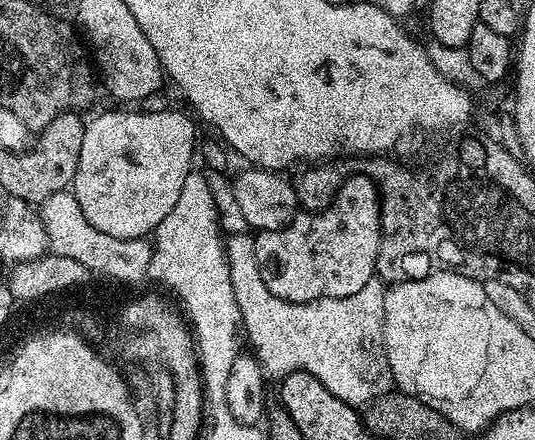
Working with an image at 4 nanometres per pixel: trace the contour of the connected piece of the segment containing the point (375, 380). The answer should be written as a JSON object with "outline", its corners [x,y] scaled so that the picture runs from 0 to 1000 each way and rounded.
{"outline":[[[437,530],[424,541],[422,573],[426,580],[426,605],[430,607],[430,639],[437,643],[437,680],[445,680],[445,698],[449,700],[449,725],[452,732],[454,755],[460,759],[460,775],[467,786],[469,800],[480,820],[486,823],[488,836],[495,850],[508,852],[518,848],[518,859],[531,859],[536,848],[550,843],[572,843],[579,852],[587,852],[602,870],[602,880],[609,880],[609,889],[617,889],[624,898],[632,898],[632,907],[639,907],[650,920],[660,925],[686,925],[693,911],[705,911],[714,898],[735,891],[736,868],[733,864],[733,845],[729,843],[729,825],[721,816],[721,798],[718,795],[718,670],[721,664],[720,641],[708,634],[697,634],[692,643],[684,643],[684,652],[677,652],[677,661],[662,661],[662,670],[647,670],[645,675],[604,675],[593,684],[576,684],[568,693],[557,689],[542,689],[520,680],[520,670],[512,670],[497,652],[497,643],[486,623],[482,607],[482,589],[479,586],[479,541],[464,530]]]}

